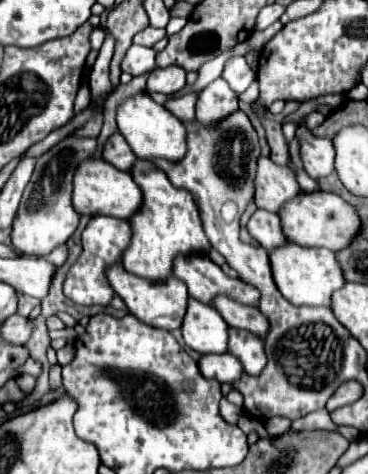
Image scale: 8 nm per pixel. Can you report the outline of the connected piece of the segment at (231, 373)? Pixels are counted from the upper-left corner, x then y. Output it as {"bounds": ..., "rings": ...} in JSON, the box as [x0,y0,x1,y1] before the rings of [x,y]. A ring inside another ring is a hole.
{"bounds":[198,354,244,384],"rings":[[[202,354],[198,360],[198,370],[204,378],[214,378],[218,382],[232,384],[244,372],[238,358],[232,354]]]}

